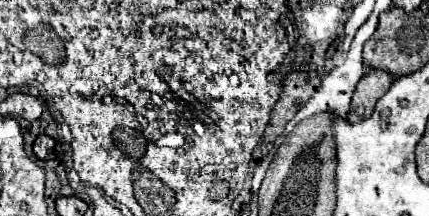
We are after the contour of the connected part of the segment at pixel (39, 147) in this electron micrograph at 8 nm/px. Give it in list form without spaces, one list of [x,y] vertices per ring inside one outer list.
[[[40,135],[38,139],[36,139],[36,143],[34,143],[34,155],[38,157],[38,159],[52,159],[52,157],[56,157],[54,155],[54,147],[56,147],[56,141],[52,139],[52,137],[48,137],[48,135]]]

